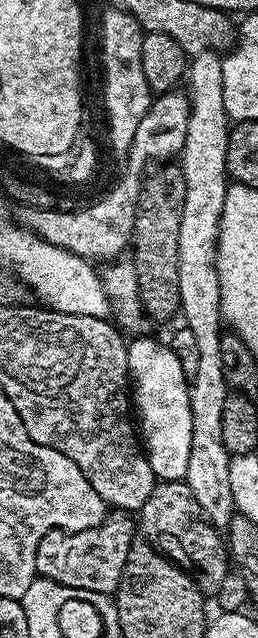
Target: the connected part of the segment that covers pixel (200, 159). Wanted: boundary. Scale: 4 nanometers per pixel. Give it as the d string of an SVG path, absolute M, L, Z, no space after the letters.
M214 50L202 51L198 55L191 57L189 61L188 70L186 73L186 95L189 99L189 113L187 120L187 130L186 130L186 140L183 142L183 150L179 159L179 167L183 170L183 177L186 178L186 202L183 204L182 212L182 226L179 227L179 296L180 296L180 306L181 315L184 316L186 326L192 330L192 333L196 335L196 341L198 345L198 366L196 367L195 374L190 378L189 392L191 394L191 444L190 444L190 457L187 466L187 474L185 476L185 483L190 486L191 493L194 494L194 498L198 501L198 506L202 507L203 514L215 525L218 530L225 529L229 521L235 513L235 507L232 496L232 489L230 483L230 459L231 453L225 448L225 443L222 442L222 409L225 398L229 394L228 383L225 381L225 375L222 371L222 354L221 354L221 338L222 338L222 321L223 316L221 314L221 284L218 282L218 274L216 268L216 238L219 232L219 224L221 220L222 210L225 208L225 196L228 193L228 167L226 166L226 150L229 146L229 134L230 129L230 119L225 110L224 100L223 100L223 86L222 86L222 58L221 55Z

